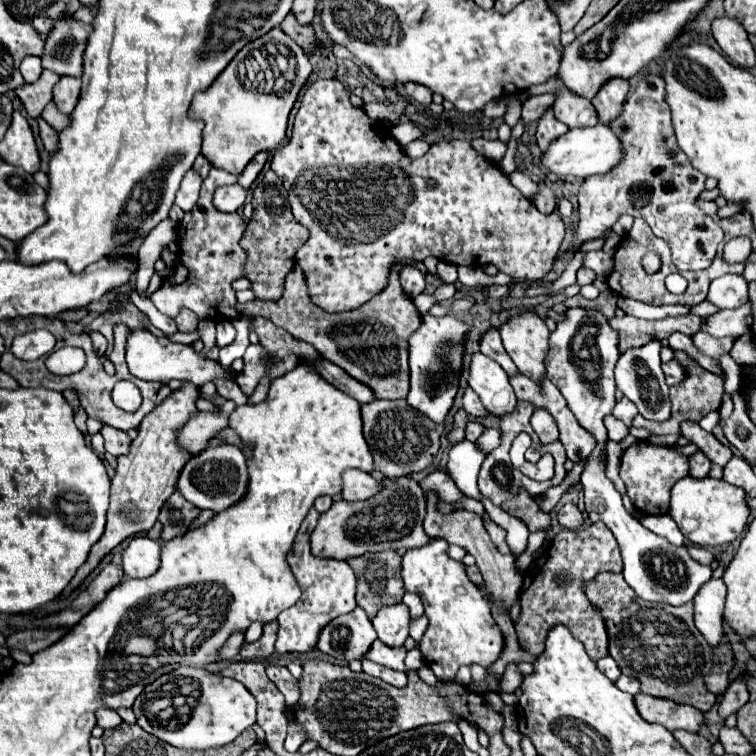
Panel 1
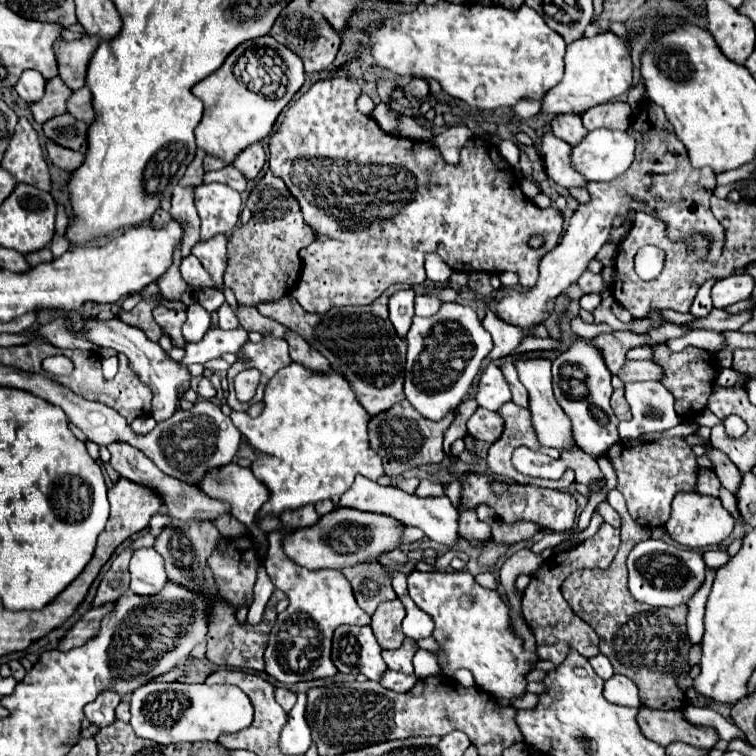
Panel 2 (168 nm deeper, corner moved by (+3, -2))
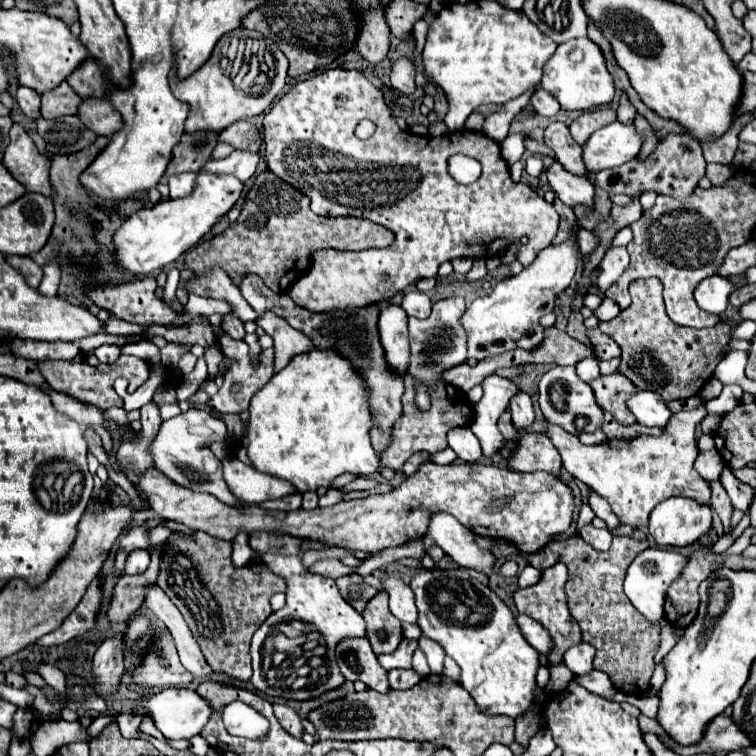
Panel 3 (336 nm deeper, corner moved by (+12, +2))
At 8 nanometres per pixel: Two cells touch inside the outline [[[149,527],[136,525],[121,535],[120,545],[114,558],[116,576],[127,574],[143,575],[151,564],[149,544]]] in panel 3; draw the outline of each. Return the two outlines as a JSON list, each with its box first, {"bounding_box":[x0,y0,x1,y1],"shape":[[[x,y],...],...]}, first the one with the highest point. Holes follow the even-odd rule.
[{"bounding_box":[114,525,149,576],"shape":[[[136,525],[130,527],[121,535],[120,545],[116,552],[116,558],[114,558],[114,568],[116,569],[116,576],[123,573],[125,567],[125,561],[130,552],[136,549],[149,549],[149,527],[143,527]]]},{"bounding_box":[123,549,151,576],"shape":[[[136,549],[128,554],[123,574],[129,576],[143,575],[151,564],[151,549]]]}]

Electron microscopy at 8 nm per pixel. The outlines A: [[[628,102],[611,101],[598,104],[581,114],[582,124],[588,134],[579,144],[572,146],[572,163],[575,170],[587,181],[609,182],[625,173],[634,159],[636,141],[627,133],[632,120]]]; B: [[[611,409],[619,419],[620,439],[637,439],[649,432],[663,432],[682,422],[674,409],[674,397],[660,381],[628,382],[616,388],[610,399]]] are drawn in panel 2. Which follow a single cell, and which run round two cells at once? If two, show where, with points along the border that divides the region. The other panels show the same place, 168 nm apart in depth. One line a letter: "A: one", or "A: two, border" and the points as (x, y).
A: two, border (625, 131), (601, 127), (588, 132)
B: two, border (624, 387), (623, 395), (628, 404), (630, 416), (627, 420), (619, 421)

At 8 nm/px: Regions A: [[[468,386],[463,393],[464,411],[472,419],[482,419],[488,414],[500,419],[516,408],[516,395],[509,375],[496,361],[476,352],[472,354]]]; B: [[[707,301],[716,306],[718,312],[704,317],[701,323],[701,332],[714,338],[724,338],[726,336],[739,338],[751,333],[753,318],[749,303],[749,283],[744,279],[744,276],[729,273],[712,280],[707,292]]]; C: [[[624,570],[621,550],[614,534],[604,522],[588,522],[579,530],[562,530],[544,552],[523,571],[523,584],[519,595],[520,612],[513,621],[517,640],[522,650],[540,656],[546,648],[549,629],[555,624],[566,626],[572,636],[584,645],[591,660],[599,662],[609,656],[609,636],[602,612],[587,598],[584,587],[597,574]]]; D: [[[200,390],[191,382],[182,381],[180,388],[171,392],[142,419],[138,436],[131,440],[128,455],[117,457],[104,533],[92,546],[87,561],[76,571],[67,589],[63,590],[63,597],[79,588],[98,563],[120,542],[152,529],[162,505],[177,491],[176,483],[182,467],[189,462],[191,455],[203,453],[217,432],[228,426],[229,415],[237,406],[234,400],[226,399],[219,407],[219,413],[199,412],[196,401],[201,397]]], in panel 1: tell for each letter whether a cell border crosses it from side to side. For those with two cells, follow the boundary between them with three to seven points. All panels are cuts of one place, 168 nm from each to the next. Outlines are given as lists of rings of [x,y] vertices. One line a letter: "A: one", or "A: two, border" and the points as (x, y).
A: two, border (468, 384), (479, 399), (488, 413)
B: two, border (748, 303), (734, 308), (718, 309)
C: one
D: two, border (199, 413), (196, 413), (181, 428), (177, 438), (190, 455)

